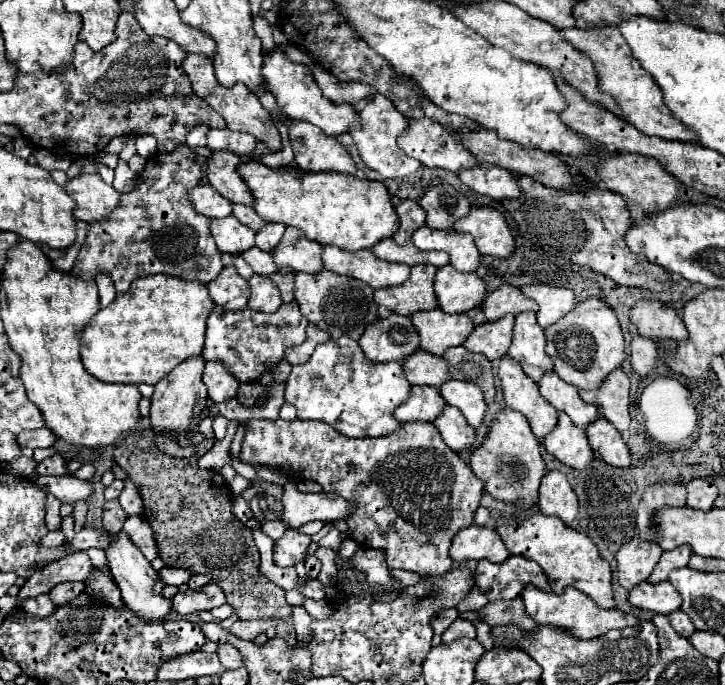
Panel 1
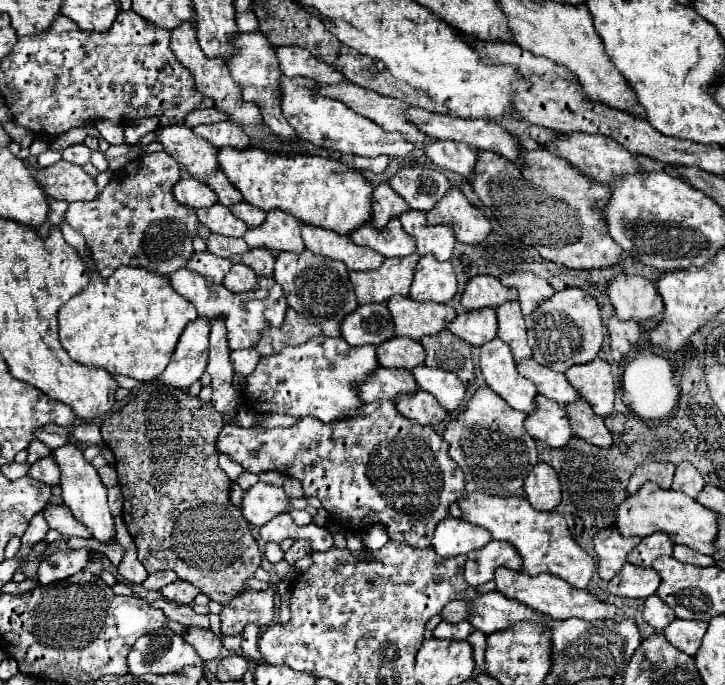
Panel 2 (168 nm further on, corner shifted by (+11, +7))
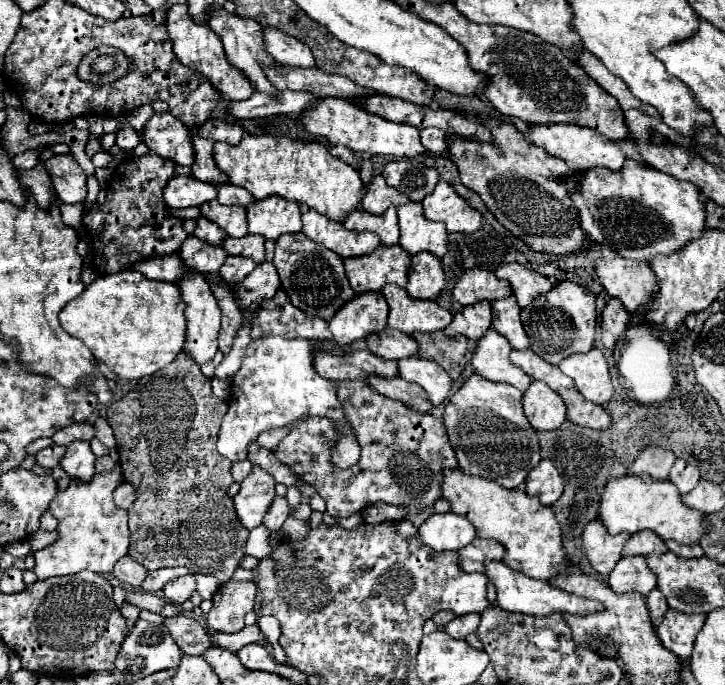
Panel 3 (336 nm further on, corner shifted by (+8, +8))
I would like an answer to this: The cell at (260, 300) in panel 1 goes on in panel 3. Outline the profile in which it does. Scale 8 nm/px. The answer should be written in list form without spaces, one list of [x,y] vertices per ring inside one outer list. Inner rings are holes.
[[[229,256],[227,262],[223,264],[223,268],[219,270],[219,274],[229,282],[229,284],[237,284],[239,280],[243,280],[245,276],[251,274],[251,270],[257,264],[253,260],[247,260],[243,256]]]

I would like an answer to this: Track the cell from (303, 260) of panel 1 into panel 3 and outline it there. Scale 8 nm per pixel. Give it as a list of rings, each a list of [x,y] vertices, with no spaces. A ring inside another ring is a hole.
[[[269,196],[265,200],[255,200],[247,208],[249,234],[259,234],[277,240],[283,234],[301,232],[301,208],[295,202],[281,200],[279,196]]]

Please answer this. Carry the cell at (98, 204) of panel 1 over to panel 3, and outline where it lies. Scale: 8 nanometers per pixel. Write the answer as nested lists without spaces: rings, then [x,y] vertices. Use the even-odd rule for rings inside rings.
[[[55,154],[45,162],[45,170],[53,180],[53,188],[61,202],[77,204],[87,198],[87,176],[71,154]]]

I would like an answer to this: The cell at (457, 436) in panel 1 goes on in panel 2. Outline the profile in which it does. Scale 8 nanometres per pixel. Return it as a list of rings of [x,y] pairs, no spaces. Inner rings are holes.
[[[422,389],[400,395],[396,399],[396,409],[404,417],[408,417],[420,425],[432,425],[432,427],[442,423],[448,417],[448,411],[438,405],[438,401],[432,397],[432,393],[422,391]]]

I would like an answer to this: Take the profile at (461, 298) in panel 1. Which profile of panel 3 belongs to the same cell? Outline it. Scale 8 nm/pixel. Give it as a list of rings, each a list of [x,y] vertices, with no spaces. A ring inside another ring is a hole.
[[[419,252],[411,260],[409,282],[405,290],[409,292],[411,298],[435,300],[443,288],[445,288],[445,272],[441,260],[437,256],[431,256],[431,252]]]

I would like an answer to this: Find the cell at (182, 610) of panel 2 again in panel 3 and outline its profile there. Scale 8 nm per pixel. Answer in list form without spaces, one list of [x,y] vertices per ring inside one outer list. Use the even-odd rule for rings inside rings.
[[[127,592],[127,600],[143,610],[149,610],[149,612],[155,612],[155,614],[161,614],[161,616],[177,616],[181,614],[181,608],[171,604],[167,598],[163,596],[157,596],[157,594],[149,594],[149,592]]]

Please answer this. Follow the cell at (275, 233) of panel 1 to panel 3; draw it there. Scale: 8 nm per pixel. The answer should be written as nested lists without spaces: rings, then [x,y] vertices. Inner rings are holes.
[[[231,184],[217,186],[217,192],[219,192],[217,200],[221,204],[225,204],[225,206],[241,206],[241,208],[247,208],[253,202],[251,194],[245,188],[237,188],[237,186],[231,186]]]

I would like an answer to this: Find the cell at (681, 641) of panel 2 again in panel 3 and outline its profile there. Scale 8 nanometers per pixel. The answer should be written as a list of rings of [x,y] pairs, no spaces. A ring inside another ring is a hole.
[[[669,610],[657,628],[657,636],[667,650],[687,660],[693,652],[693,642],[703,622],[705,622],[703,614],[683,614]]]

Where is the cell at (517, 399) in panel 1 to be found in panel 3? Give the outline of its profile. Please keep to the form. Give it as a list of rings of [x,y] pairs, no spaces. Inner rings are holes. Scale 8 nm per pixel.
[[[489,330],[479,342],[477,350],[473,354],[473,368],[477,374],[491,382],[507,382],[521,392],[525,392],[531,384],[531,378],[519,370],[515,364],[511,364],[509,354],[511,354],[511,344],[507,342],[505,336],[499,336],[495,330]]]

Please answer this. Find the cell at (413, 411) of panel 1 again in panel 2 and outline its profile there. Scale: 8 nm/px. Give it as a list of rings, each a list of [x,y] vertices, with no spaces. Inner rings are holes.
[[[378,367],[366,381],[362,381],[358,395],[364,403],[378,401],[378,399],[390,399],[396,401],[400,393],[414,393],[418,389],[414,377],[406,369],[386,369]]]

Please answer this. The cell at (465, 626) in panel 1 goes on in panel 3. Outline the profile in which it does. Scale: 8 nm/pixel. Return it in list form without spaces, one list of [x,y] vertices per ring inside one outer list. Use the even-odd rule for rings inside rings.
[[[467,614],[467,616],[457,616],[445,626],[445,632],[451,634],[453,638],[467,638],[469,634],[477,632],[479,626],[479,614]]]

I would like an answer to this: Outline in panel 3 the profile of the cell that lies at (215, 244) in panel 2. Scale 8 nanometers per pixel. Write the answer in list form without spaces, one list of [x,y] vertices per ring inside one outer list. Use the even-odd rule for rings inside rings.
[[[205,216],[197,218],[197,228],[195,228],[195,236],[207,244],[215,244],[221,246],[223,240],[227,238],[227,232],[223,232],[223,228],[219,228],[217,224],[211,224],[211,220],[207,220]]]

